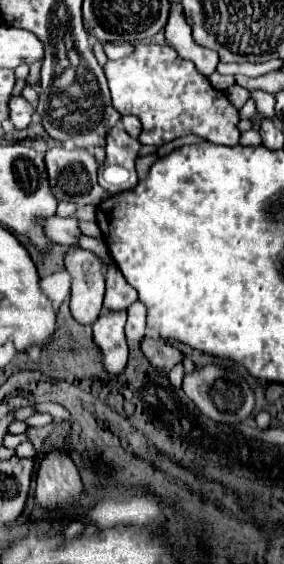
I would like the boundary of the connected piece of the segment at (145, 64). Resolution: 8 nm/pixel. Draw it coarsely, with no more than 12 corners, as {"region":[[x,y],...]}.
{"region":[[170,46],[104,66],[140,144],[238,146],[240,114]]}

